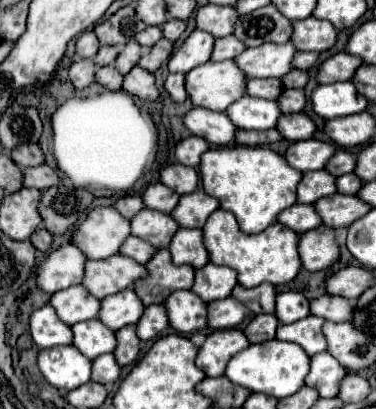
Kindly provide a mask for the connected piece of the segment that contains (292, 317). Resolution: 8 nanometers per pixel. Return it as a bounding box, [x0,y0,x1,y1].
[276,292,310,324]

